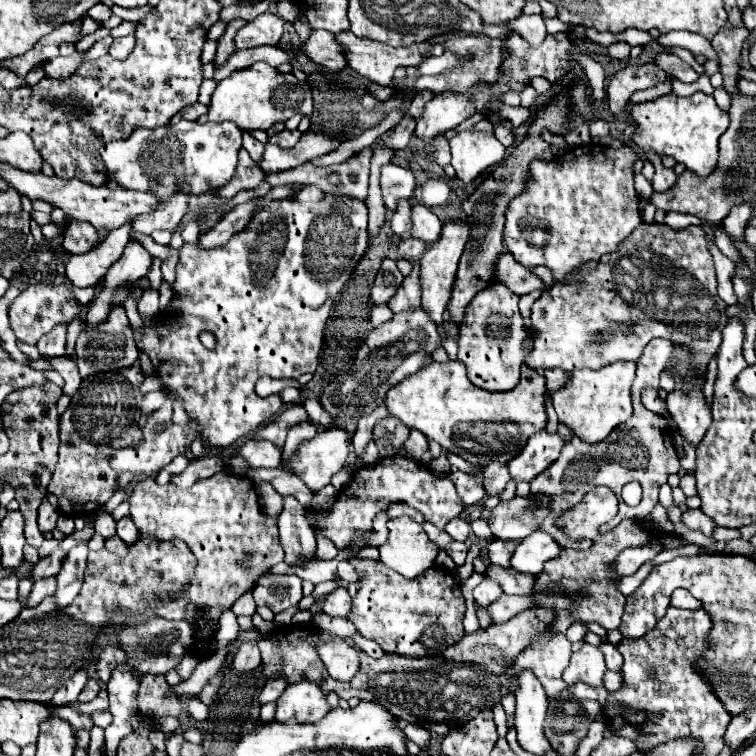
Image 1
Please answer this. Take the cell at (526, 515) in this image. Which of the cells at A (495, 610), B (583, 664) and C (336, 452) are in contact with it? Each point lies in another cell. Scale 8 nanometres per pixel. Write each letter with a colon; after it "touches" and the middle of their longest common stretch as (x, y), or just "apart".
A: apart
B: apart
C: apart

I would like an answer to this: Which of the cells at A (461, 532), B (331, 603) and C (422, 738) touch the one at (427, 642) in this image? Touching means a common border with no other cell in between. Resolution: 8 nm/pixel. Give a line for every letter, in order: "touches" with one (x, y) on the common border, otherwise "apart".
A: apart
B: touches (350, 608)
C: apart

